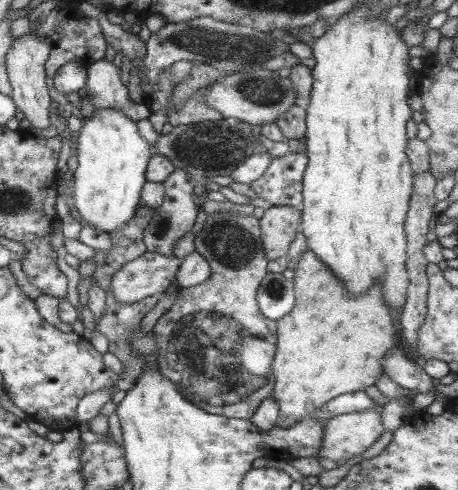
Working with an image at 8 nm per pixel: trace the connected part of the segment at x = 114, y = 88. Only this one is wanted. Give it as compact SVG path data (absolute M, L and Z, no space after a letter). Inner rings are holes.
M105 58L87 68L87 83L84 91L96 109L129 107L128 88L120 81L120 77L116 65Z

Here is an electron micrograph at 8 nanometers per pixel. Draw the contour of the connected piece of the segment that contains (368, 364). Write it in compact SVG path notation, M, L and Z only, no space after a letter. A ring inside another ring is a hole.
M309 249L294 266L295 306L288 315L277 321L277 351L273 360L271 376L275 378L275 387L271 396L279 404L282 418L296 419L312 417L328 401L346 393L364 391L368 386L376 384L383 373L383 360L387 351L401 344L398 319L392 318L392 310L383 297L383 288L374 285L368 292L349 295L343 282L331 270L314 256Z

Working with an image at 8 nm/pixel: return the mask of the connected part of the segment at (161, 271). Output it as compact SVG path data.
M148 252L122 265L118 272L114 273L111 279L111 294L114 300L122 304L134 304L134 302L144 301L155 296L160 297L164 290L177 280L176 275L182 264L181 259L176 257L164 256L156 252Z

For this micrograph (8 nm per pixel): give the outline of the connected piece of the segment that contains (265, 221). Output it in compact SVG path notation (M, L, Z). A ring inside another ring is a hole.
M290 206L266 207L260 222L260 240L267 259L287 257L300 230L301 211Z

